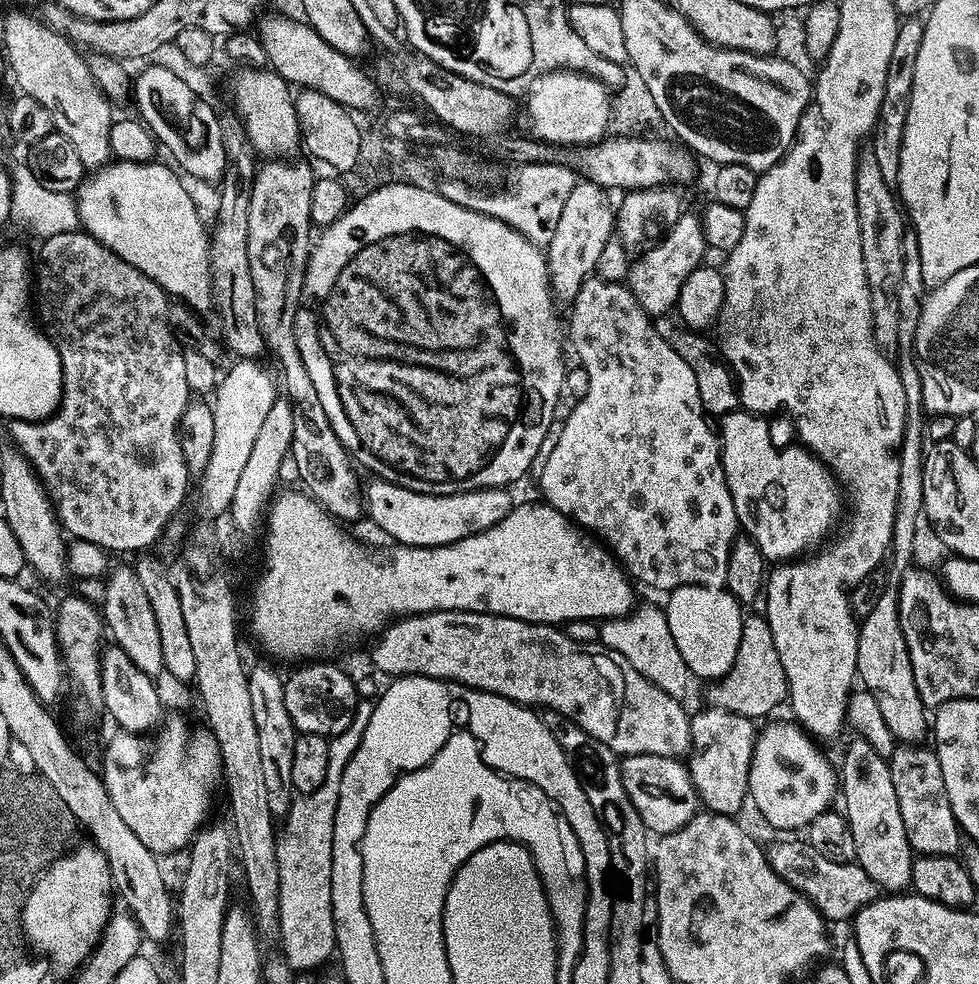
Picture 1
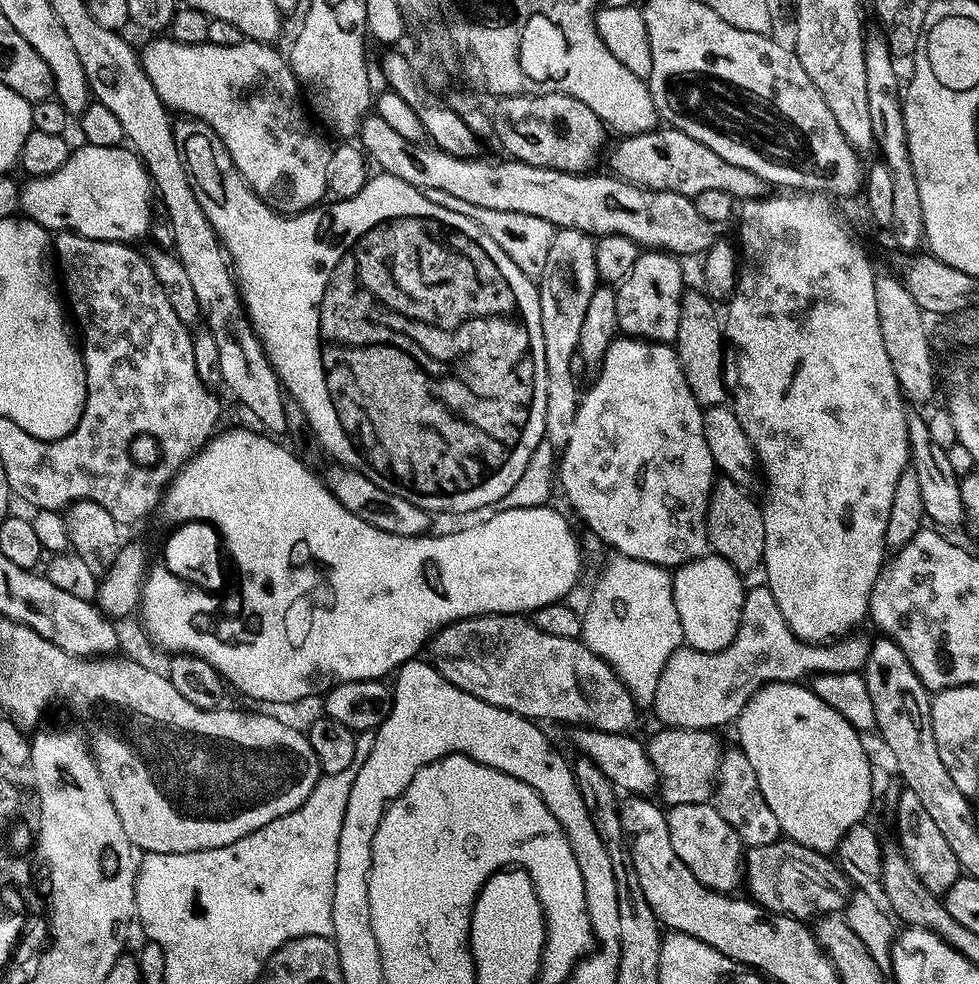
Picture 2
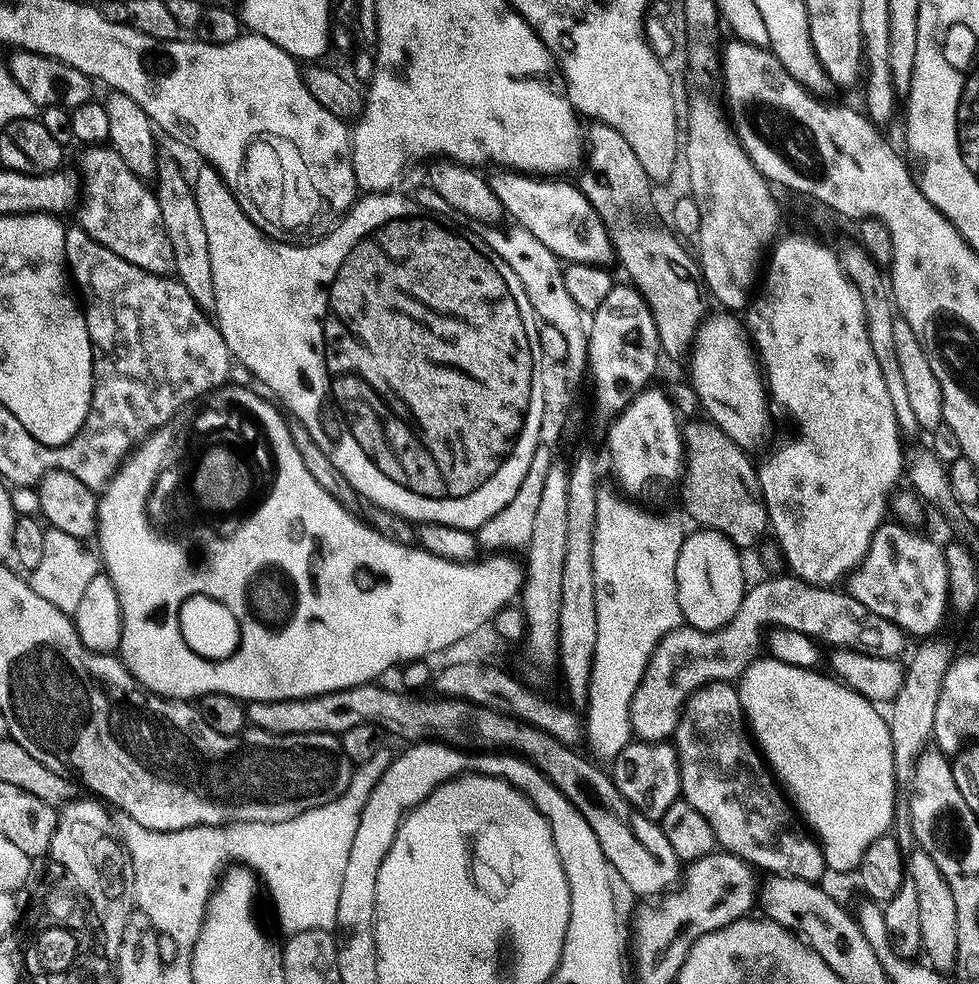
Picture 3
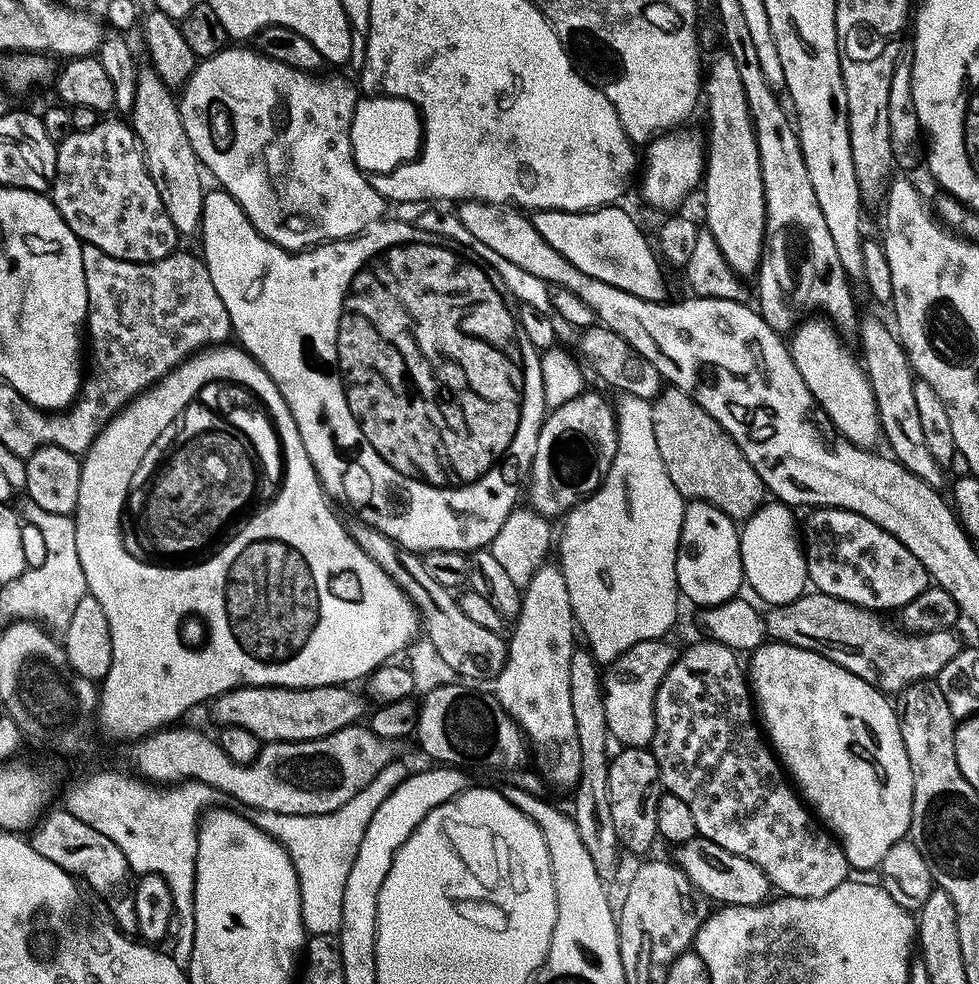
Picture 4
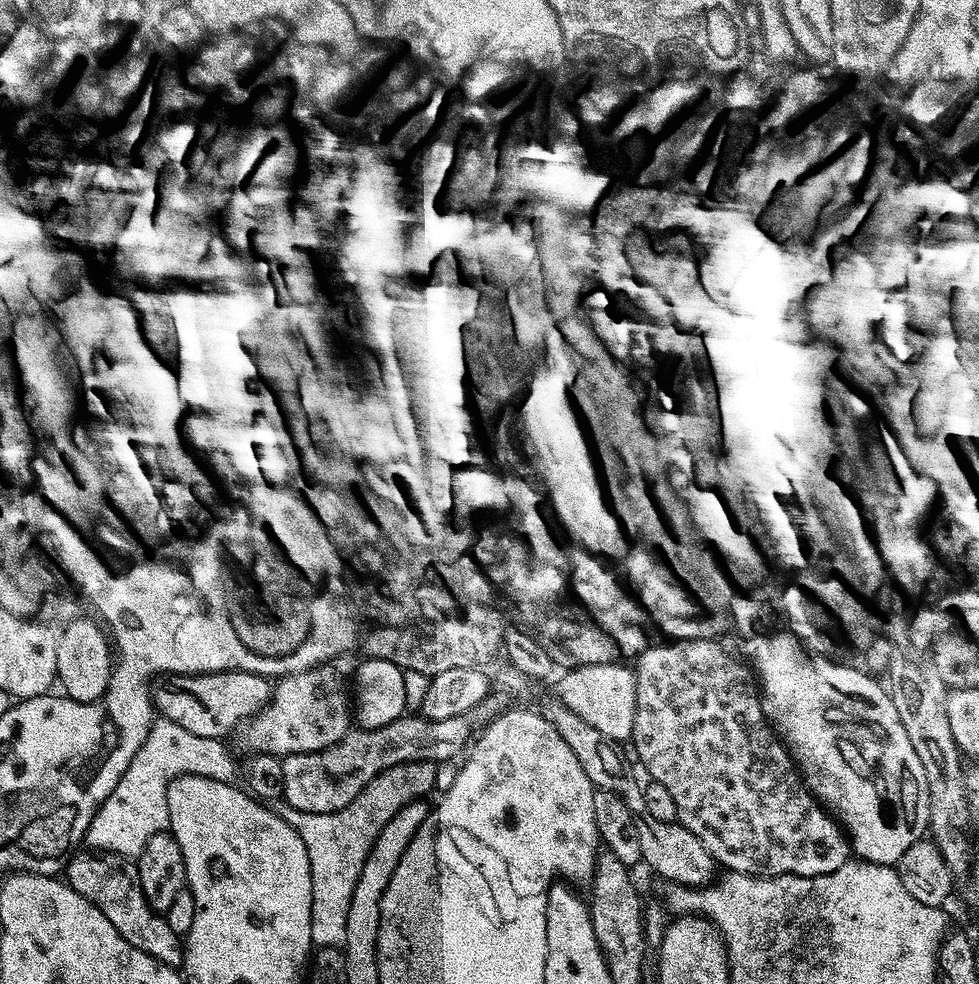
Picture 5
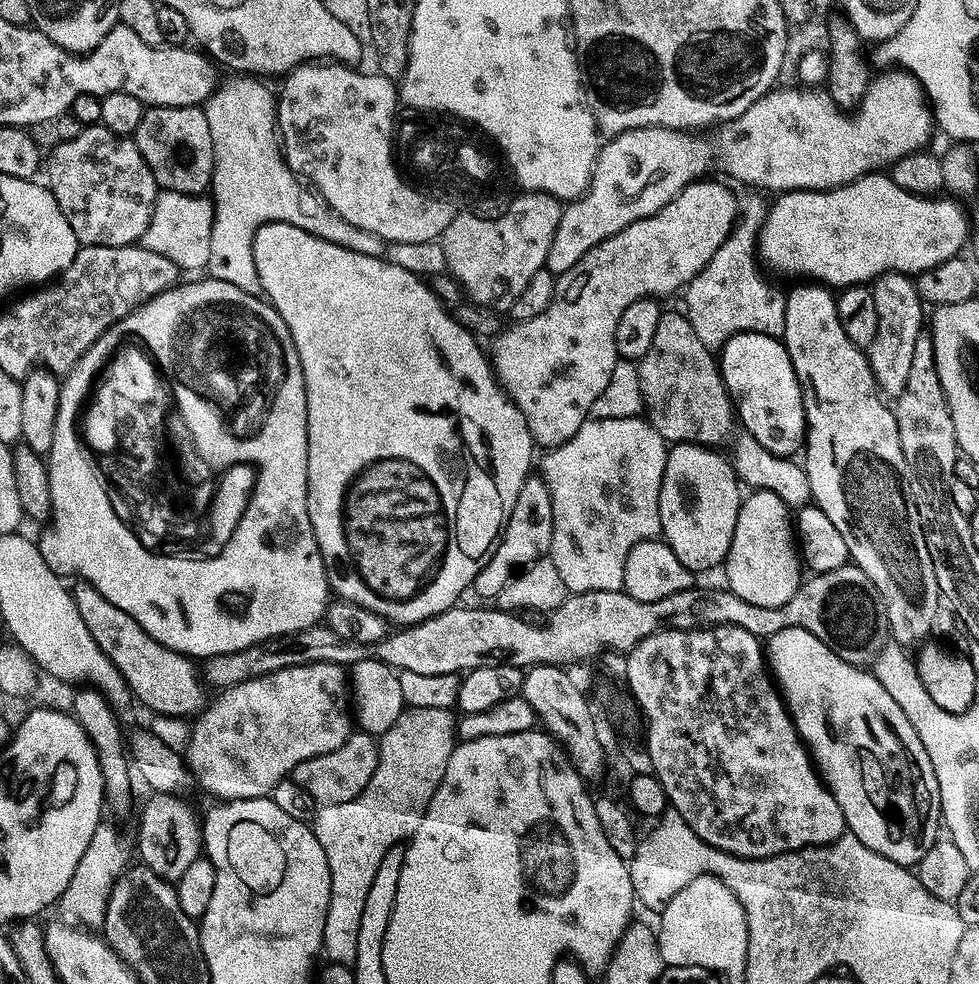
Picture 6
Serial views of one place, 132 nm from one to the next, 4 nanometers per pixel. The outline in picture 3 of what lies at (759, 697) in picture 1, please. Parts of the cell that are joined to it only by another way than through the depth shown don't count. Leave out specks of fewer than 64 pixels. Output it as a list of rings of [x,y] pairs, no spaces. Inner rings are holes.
[[[783,574],[777,580],[764,580],[747,589],[744,593],[744,605],[738,610],[738,614],[729,622],[728,627],[721,628],[719,632],[703,632],[697,628],[681,626],[675,628],[666,639],[657,646],[652,656],[650,666],[642,678],[642,686],[638,686],[638,694],[634,694],[634,702],[630,706],[630,718],[632,719],[632,735],[637,741],[646,744],[662,744],[671,741],[675,737],[680,719],[684,713],[684,707],[688,705],[688,699],[698,690],[702,690],[707,684],[730,684],[739,681],[744,671],[761,659],[760,647],[765,647],[767,630],[789,628],[795,632],[801,632],[813,638],[819,638],[823,644],[832,644],[833,649],[848,649],[870,655],[878,659],[899,661],[900,655],[908,648],[910,637],[902,631],[894,622],[886,618],[878,618],[862,602],[855,600],[844,590],[832,588],[815,588],[812,584],[804,584],[791,574]]]

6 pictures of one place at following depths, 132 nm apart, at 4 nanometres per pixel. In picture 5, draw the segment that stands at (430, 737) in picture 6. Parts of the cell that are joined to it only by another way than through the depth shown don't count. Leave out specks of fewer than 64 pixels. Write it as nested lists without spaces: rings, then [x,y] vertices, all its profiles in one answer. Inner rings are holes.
[[[399,764],[388,768],[346,810],[334,814],[306,814],[290,807],[282,815],[294,831],[306,842],[314,878],[314,906],[312,907],[312,943],[317,949],[343,949],[348,942],[350,908],[362,872],[382,830],[406,806],[423,801],[436,784],[437,765]]]

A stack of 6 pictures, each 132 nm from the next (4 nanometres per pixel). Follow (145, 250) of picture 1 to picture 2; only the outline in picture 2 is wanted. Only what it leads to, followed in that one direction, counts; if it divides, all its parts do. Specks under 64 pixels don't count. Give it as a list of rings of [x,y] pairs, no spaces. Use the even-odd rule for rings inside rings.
[[[84,144],[83,146],[80,146],[80,149],[77,147],[75,151],[73,151],[72,157],[60,170],[49,176],[38,176],[29,179],[27,182],[29,183],[28,185],[23,185],[23,187],[20,188],[19,211],[23,213],[27,219],[33,220],[35,224],[40,224],[48,229],[49,233],[59,234],[61,232],[73,232],[82,238],[131,245],[133,242],[136,242],[132,240],[142,239],[143,236],[147,234],[148,227],[152,224],[152,200],[154,204],[154,185],[152,183],[152,177],[149,176],[147,168],[144,167],[144,161],[127,147],[103,148],[102,146],[94,146],[93,144]]]

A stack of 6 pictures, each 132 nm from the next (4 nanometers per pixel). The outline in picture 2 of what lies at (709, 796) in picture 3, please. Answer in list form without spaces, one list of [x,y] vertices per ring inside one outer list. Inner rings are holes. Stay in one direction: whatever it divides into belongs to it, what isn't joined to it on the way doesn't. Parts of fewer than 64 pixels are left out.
[[[739,747],[723,753],[720,762],[720,774],[714,785],[714,806],[730,826],[744,841],[748,848],[768,846],[775,840],[781,839],[782,833],[778,824],[778,818],[774,818],[774,810],[766,806],[766,798],[760,793],[758,786],[758,774],[754,774],[754,766],[750,766],[750,758],[741,752]]]

